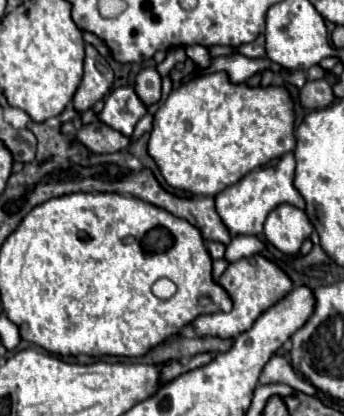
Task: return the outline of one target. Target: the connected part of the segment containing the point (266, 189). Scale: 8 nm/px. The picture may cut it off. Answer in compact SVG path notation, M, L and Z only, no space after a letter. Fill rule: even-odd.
M284 154L274 168L262 168L262 170L252 170L248 176L244 176L240 182L228 186L220 194L216 194L216 212L220 214L222 222L226 224L228 232L232 236L240 234L252 234L258 236L262 234L266 216L270 210L274 210L280 204L292 204L300 210L304 210L304 200L300 192L294 188L294 154Z

